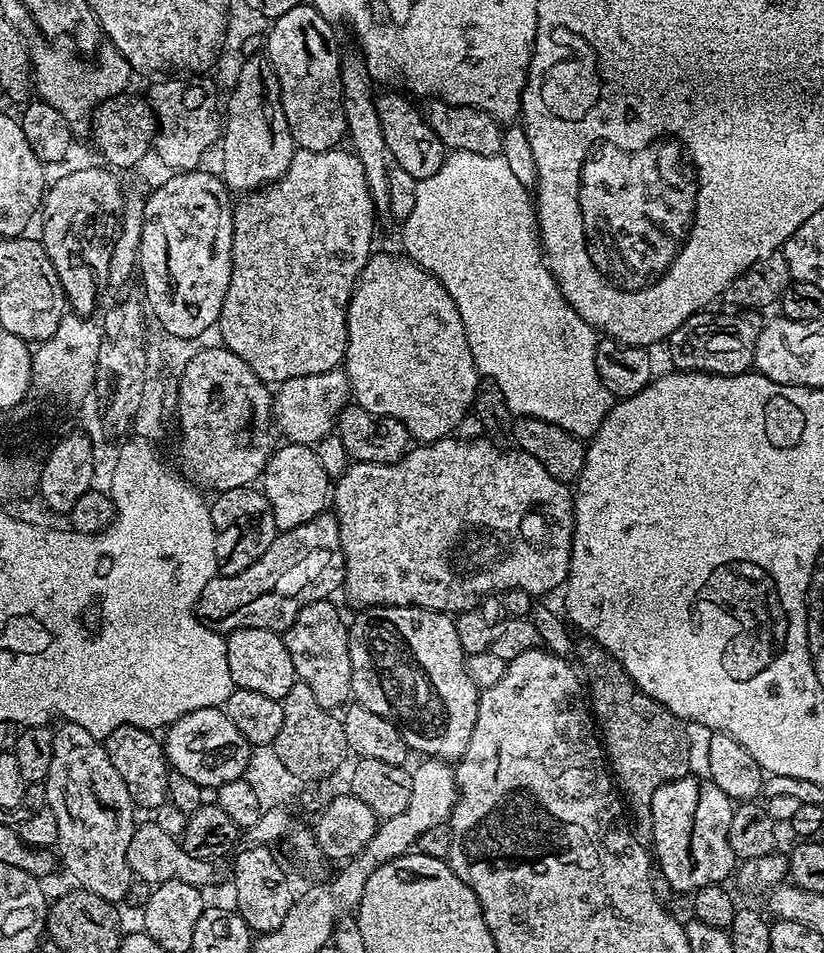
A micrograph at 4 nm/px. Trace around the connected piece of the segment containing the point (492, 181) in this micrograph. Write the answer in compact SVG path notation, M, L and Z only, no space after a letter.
M449 151L438 174L419 181L414 211L402 221L402 228L403 251L408 259L434 274L454 298L477 373L490 366L492 354L522 352L526 346L530 348L532 340L558 340L558 336L576 340L576 344L578 340L590 340L591 326L569 306L548 269L540 247L533 197L518 182L503 156Z

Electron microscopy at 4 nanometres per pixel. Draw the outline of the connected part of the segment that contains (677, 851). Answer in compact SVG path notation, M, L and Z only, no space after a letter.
M683 776L662 786L652 803L651 851L660 863L664 880L676 892L693 894L700 887L723 885L733 875L738 861L730 850L730 818L734 802L707 778Z

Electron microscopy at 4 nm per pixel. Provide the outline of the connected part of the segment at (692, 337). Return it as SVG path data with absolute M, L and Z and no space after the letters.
M701 310L686 318L666 341L671 367L685 372L711 372L721 376L737 376L749 371L756 358L757 325L747 320L747 315L719 316L713 310Z

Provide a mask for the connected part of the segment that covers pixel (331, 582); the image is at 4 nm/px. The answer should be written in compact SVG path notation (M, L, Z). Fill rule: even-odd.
M321 514L302 526L288 532L280 532L276 541L246 570L237 576L212 577L202 590L196 603L196 614L208 627L221 634L227 634L239 628L265 628L271 632L283 633L298 618L298 614L308 604L329 599L331 592L341 591L344 583L344 555L340 545L340 527L335 515Z

